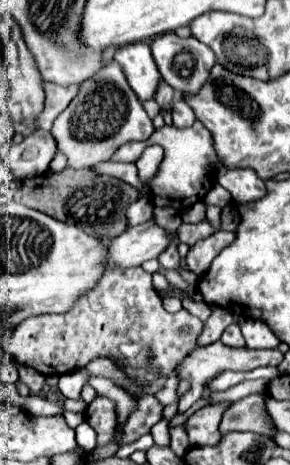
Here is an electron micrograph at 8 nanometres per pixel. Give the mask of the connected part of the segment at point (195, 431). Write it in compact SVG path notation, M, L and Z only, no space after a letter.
M228 402L212 404L212 406L198 410L186 420L186 430L188 430L192 446L220 442L222 435L219 432L219 425L224 416L224 408L228 408Z

